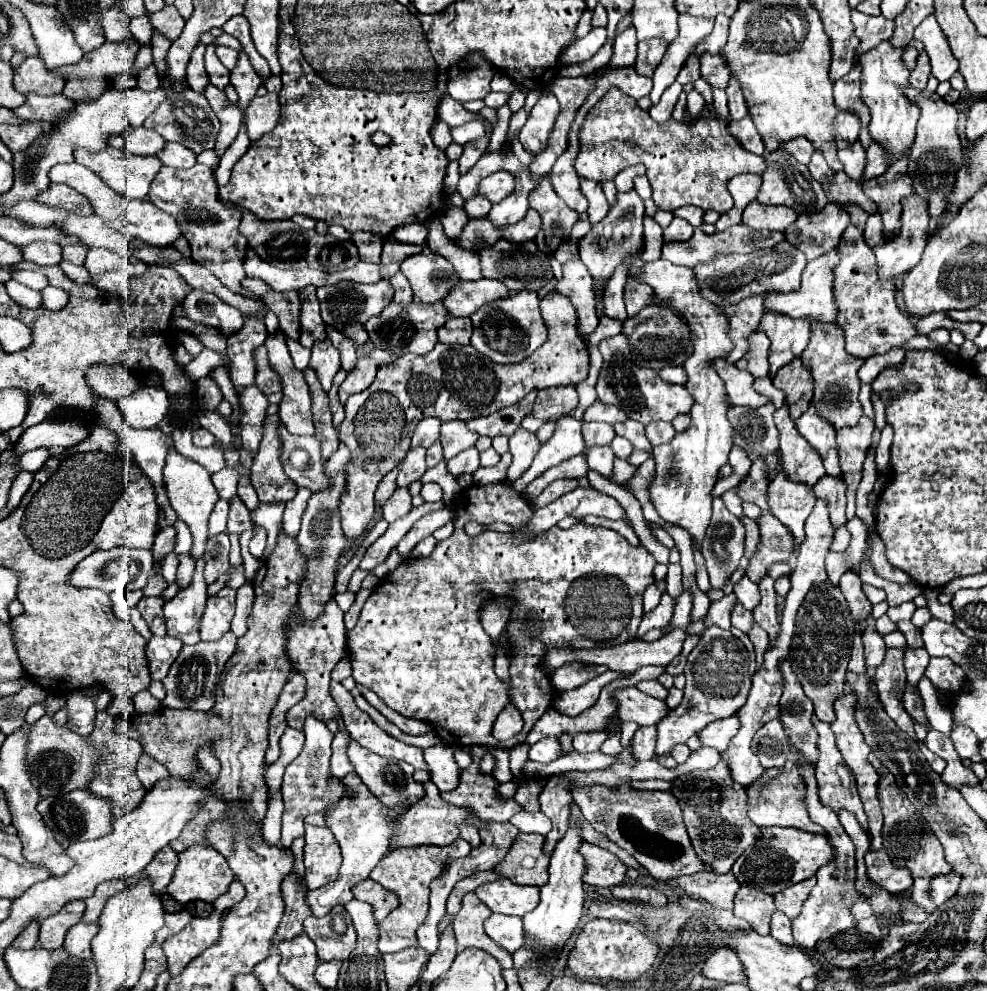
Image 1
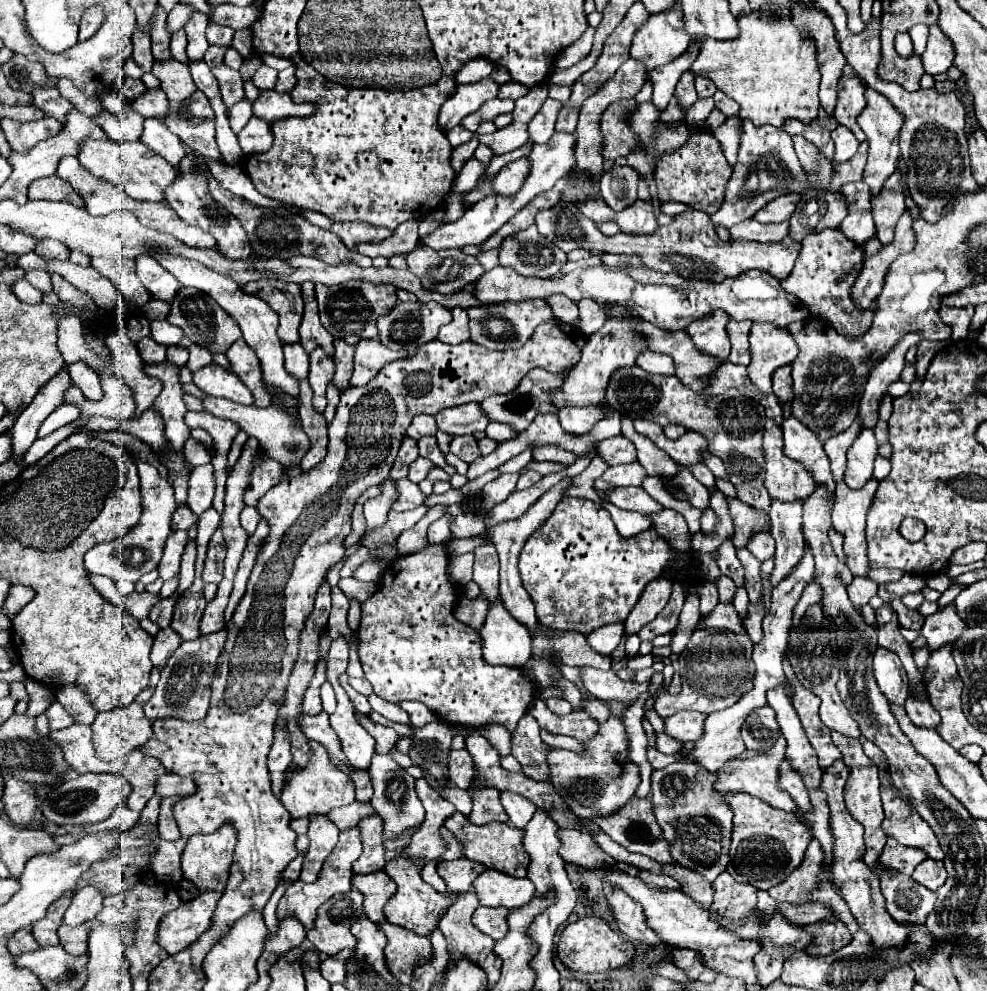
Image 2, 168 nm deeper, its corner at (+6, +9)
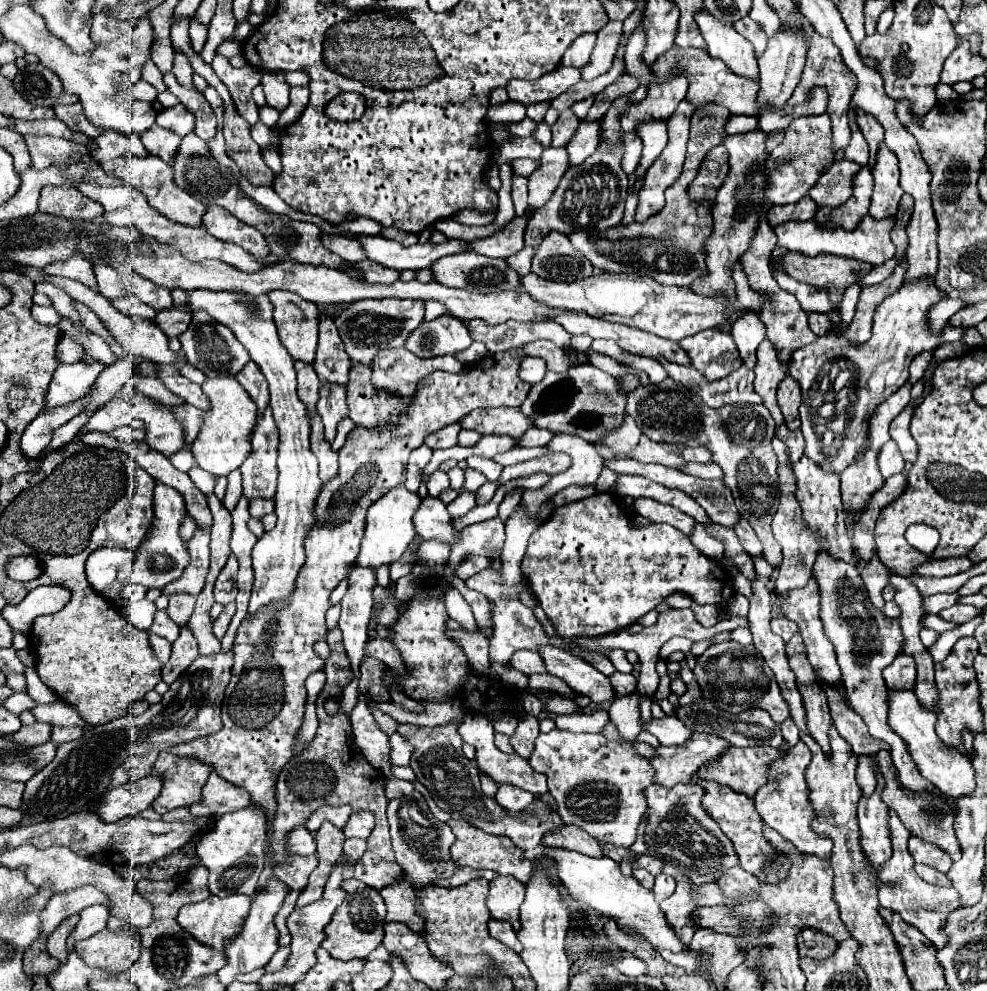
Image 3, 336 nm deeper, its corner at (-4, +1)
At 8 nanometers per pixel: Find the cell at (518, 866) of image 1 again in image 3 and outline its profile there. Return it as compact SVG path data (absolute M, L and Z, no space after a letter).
M464 818L458 820L448 820L448 826L452 828L452 832L456 834L456 842L452 844L452 858L458 860L460 864L472 866L472 868L490 868L496 874L512 874L514 878L518 878L520 882L528 882L530 874L532 874L532 862L526 860L524 852L512 844L510 838L504 836L494 836L494 834L486 834L484 830L472 826L470 822L466 822Z

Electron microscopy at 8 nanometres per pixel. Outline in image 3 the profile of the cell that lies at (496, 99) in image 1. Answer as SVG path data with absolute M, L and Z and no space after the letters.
M536 102L536 104L528 104L528 106L526 106L526 116L532 118L534 122L542 122L542 118L544 118L548 106L550 106L550 102Z

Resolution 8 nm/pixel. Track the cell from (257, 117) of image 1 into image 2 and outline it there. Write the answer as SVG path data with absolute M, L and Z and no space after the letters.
M274 90L262 92L258 96L258 100L252 104L252 108L254 108L256 116L260 116L268 122L276 122L276 120L288 118L288 116L310 116L314 112L314 106L294 104L290 96L278 94Z

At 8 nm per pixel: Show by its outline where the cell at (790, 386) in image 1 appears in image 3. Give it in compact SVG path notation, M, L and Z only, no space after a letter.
M786 376L780 386L778 386L778 404L780 410L784 414L784 420L788 424L790 430L796 430L800 426L800 418L798 418L798 408L802 404L802 392L800 392L800 384Z

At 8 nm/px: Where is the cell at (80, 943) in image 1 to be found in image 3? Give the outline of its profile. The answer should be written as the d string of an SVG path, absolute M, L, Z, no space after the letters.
M104 928L102 932L86 940L78 940L74 944L74 950L88 966L102 968L108 972L126 972L138 958L140 940L136 940L134 934L136 932L132 930L112 932Z

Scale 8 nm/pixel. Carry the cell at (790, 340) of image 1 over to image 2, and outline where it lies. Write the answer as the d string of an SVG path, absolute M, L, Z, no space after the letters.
M752 324L750 354L752 360L748 364L748 378L766 394L772 392L774 370L790 364L798 354L798 346L788 330L778 330L772 324Z

